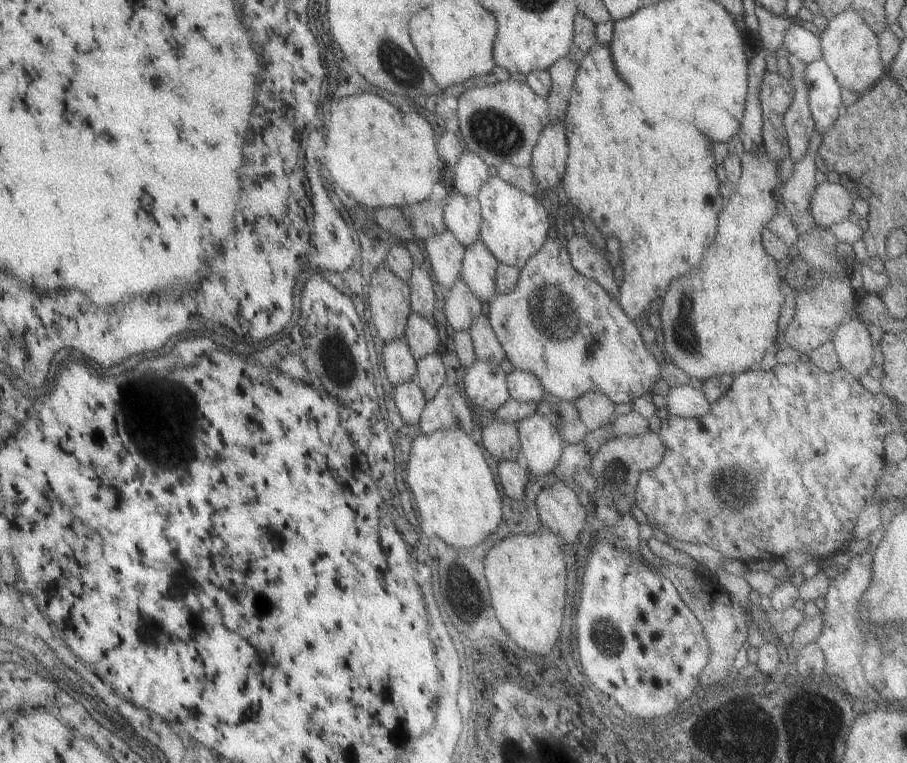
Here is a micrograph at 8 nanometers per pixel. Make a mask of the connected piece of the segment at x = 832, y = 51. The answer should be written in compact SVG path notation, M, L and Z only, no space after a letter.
M844 10L839 12L833 20L828 20L827 26L818 35L820 40L820 58L833 73L833 78L840 89L849 90L860 95L867 92L880 77L885 74L884 65L878 55L877 37L869 30L865 20L853 12Z

